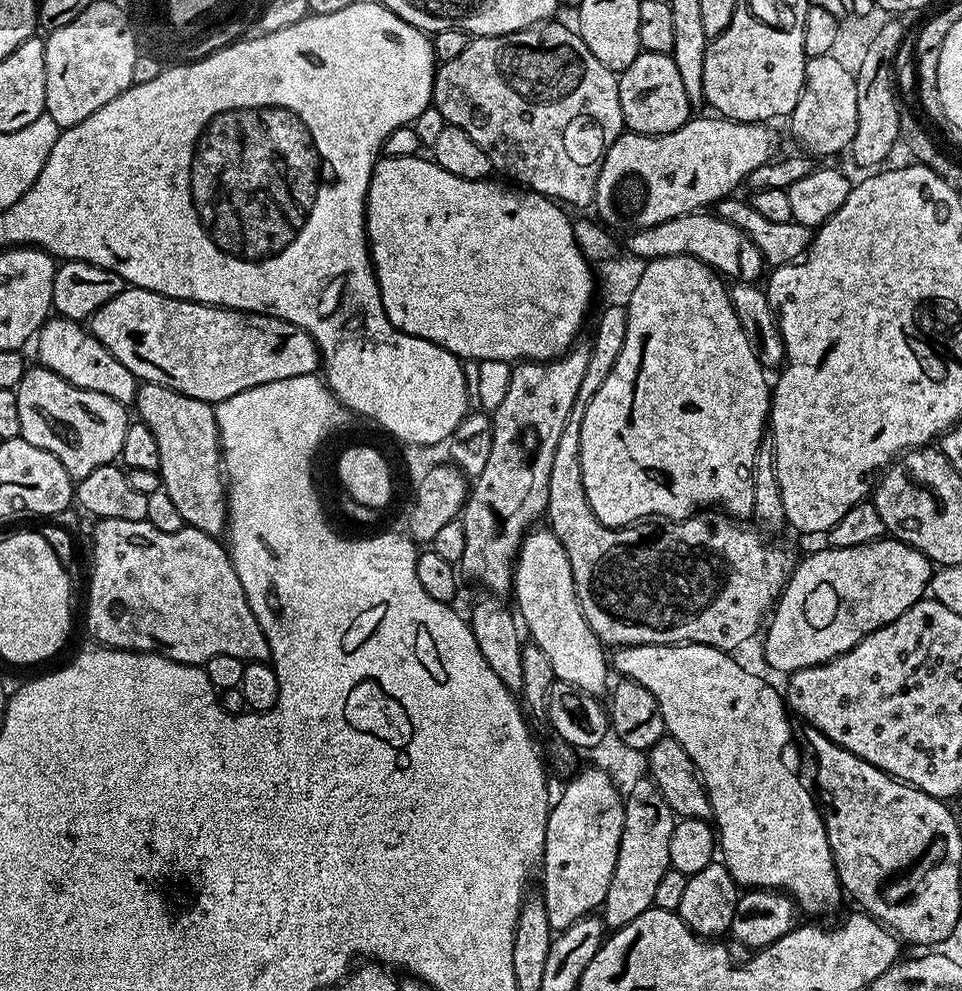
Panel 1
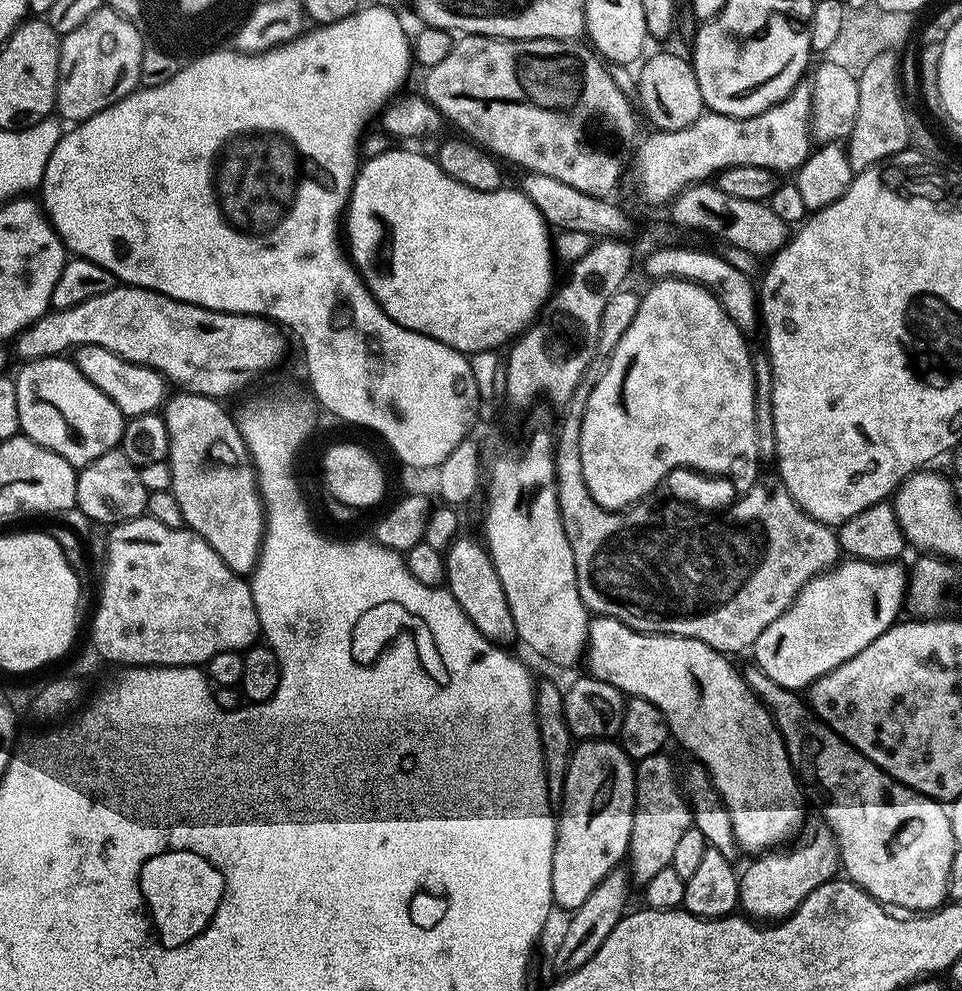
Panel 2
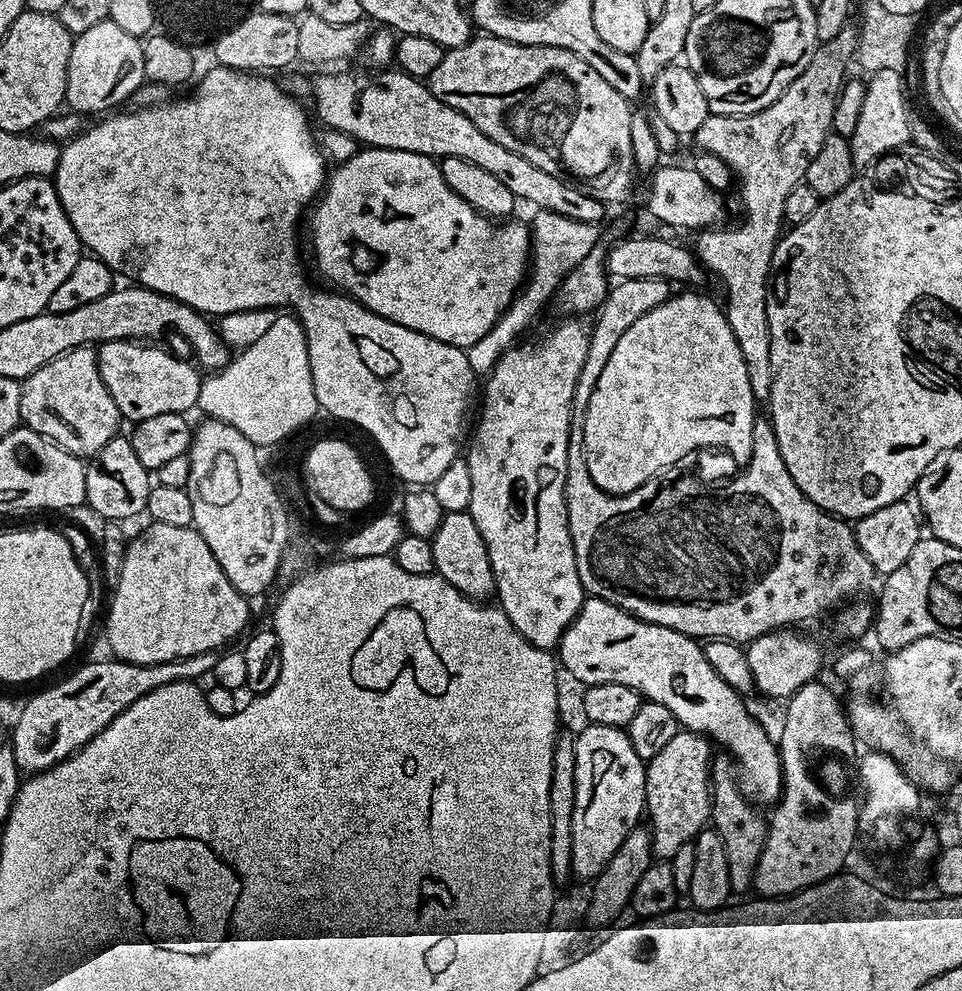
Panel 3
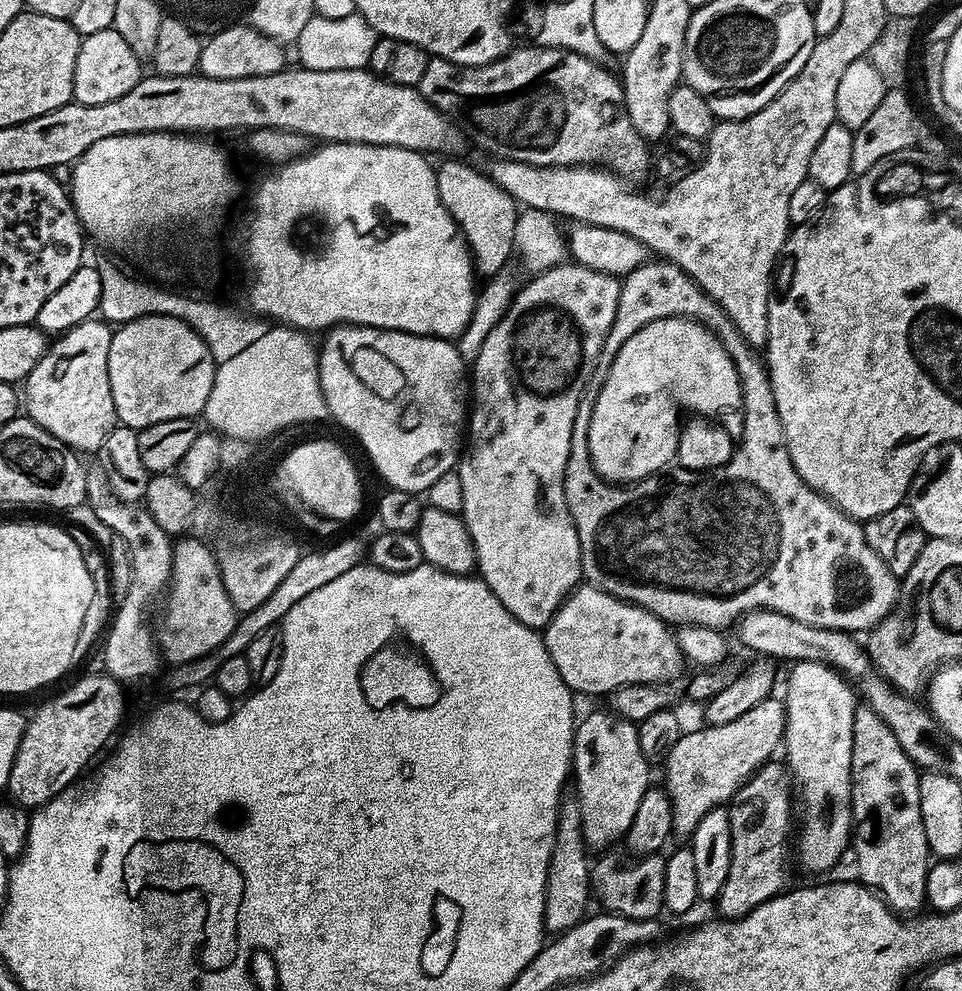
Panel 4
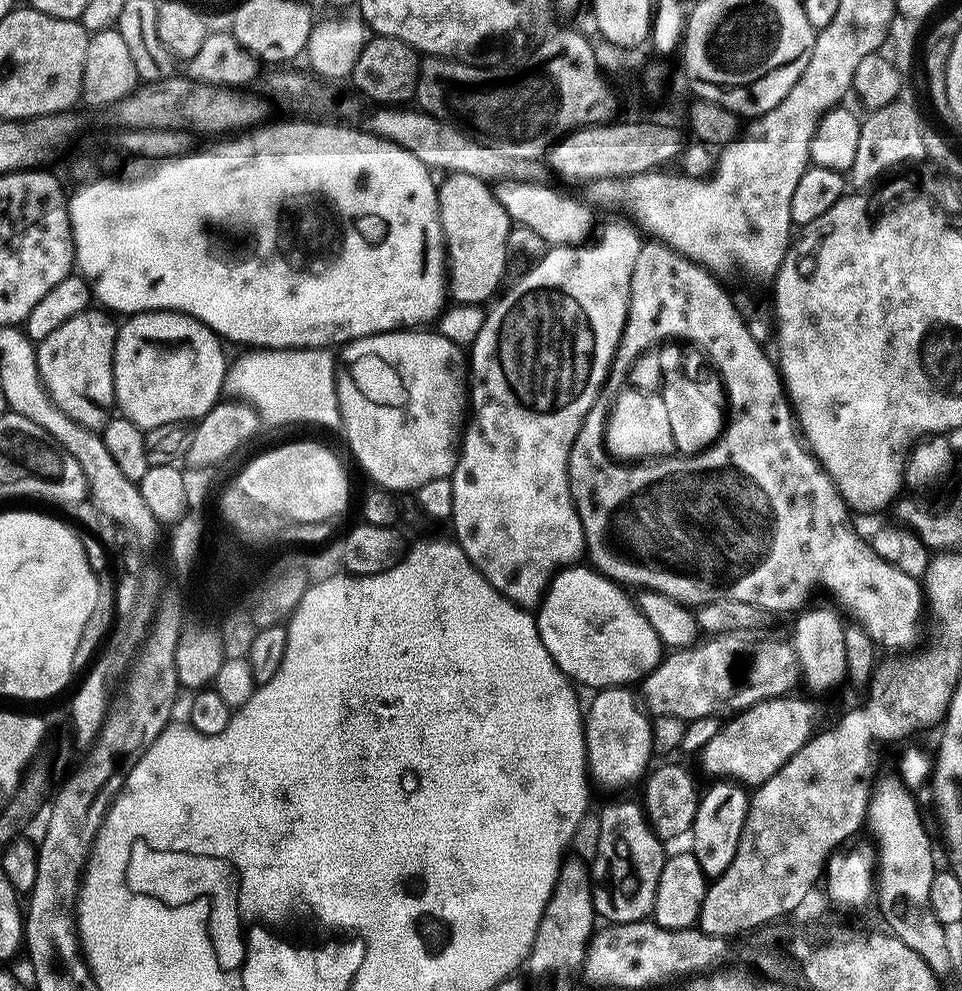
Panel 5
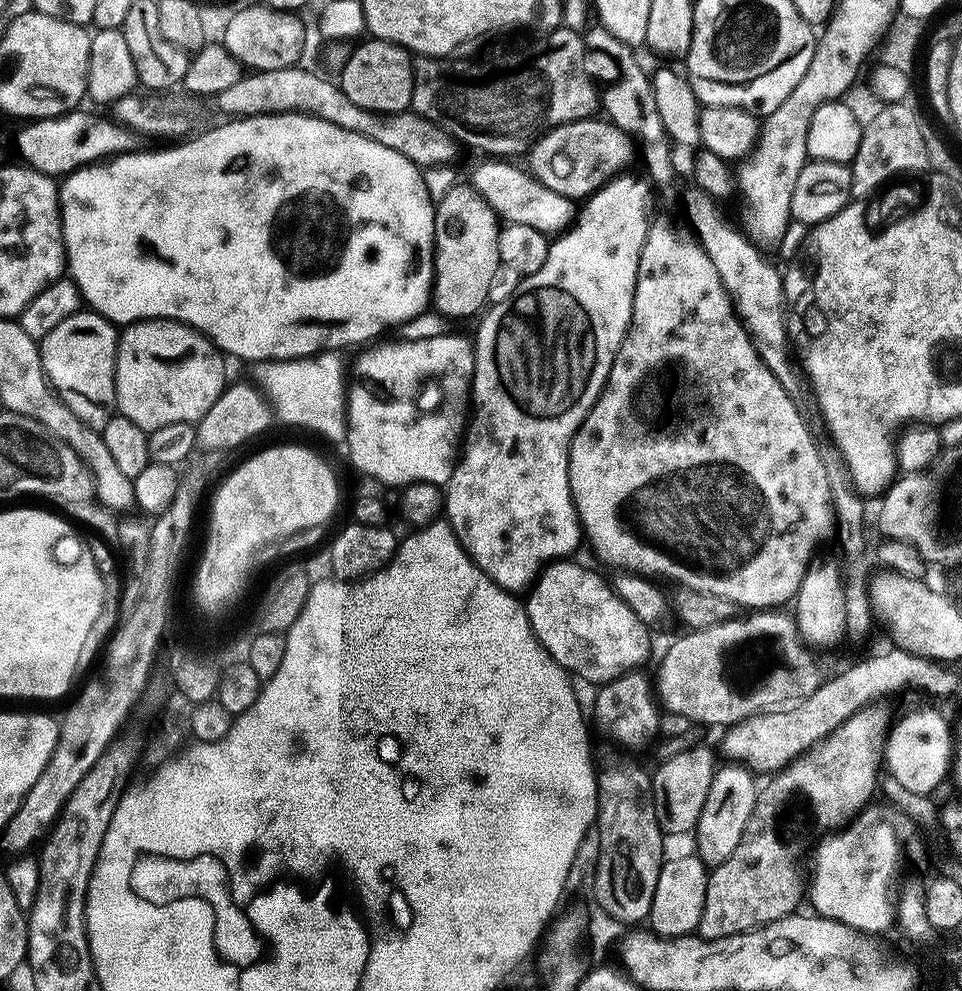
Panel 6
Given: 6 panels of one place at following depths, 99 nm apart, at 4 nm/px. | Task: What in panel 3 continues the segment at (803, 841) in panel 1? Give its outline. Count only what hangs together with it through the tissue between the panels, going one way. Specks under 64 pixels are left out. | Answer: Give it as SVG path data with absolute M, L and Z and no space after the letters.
M588 596L584 605L580 607L580 613L572 620L572 625L564 631L564 637L558 645L558 660L563 671L565 668L574 679L581 680L581 685L618 682L622 686L630 686L639 692L645 701L653 700L666 706L666 710L674 714L677 725L681 729L699 732L709 741L717 745L720 743L722 747L728 748L729 754L736 759L735 771L738 773L740 790L753 805L772 803L775 805L781 799L784 788L784 769L780 762L777 741L773 737L771 740L767 730L748 713L748 708L744 705L745 697L735 692L716 673L714 666L706 662L703 647L693 637L670 630L666 626L639 620L638 617L623 612L618 606L602 598Z

